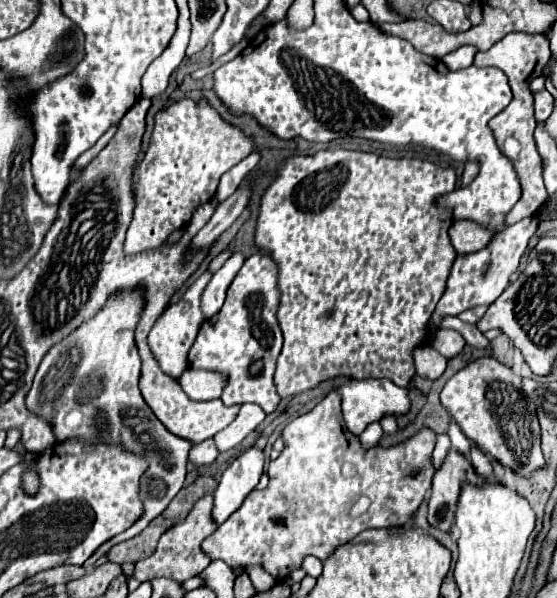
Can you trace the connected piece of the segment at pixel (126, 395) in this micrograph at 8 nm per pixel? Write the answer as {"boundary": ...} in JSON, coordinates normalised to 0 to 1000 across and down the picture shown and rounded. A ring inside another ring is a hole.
{"boundary":[[[226,483],[205,490],[194,500],[194,510],[187,510],[172,530],[144,540],[126,557],[126,564],[115,564],[115,570],[101,574],[79,594],[61,630],[61,644],[50,657],[50,684],[93,704],[101,737],[118,737],[129,731],[144,731],[158,741],[230,737],[230,751],[237,758],[259,758],[259,764],[269,771],[251,811],[251,831],[262,851],[255,868],[248,868],[230,888],[180,911],[151,941],[154,952],[190,928],[208,908],[255,891],[266,875],[305,844],[305,838],[327,818],[336,793],[341,741],[316,727],[280,727],[280,717],[296,719],[298,714],[280,701],[248,651],[255,604],[241,574],[241,554],[255,517],[259,483]]]}

